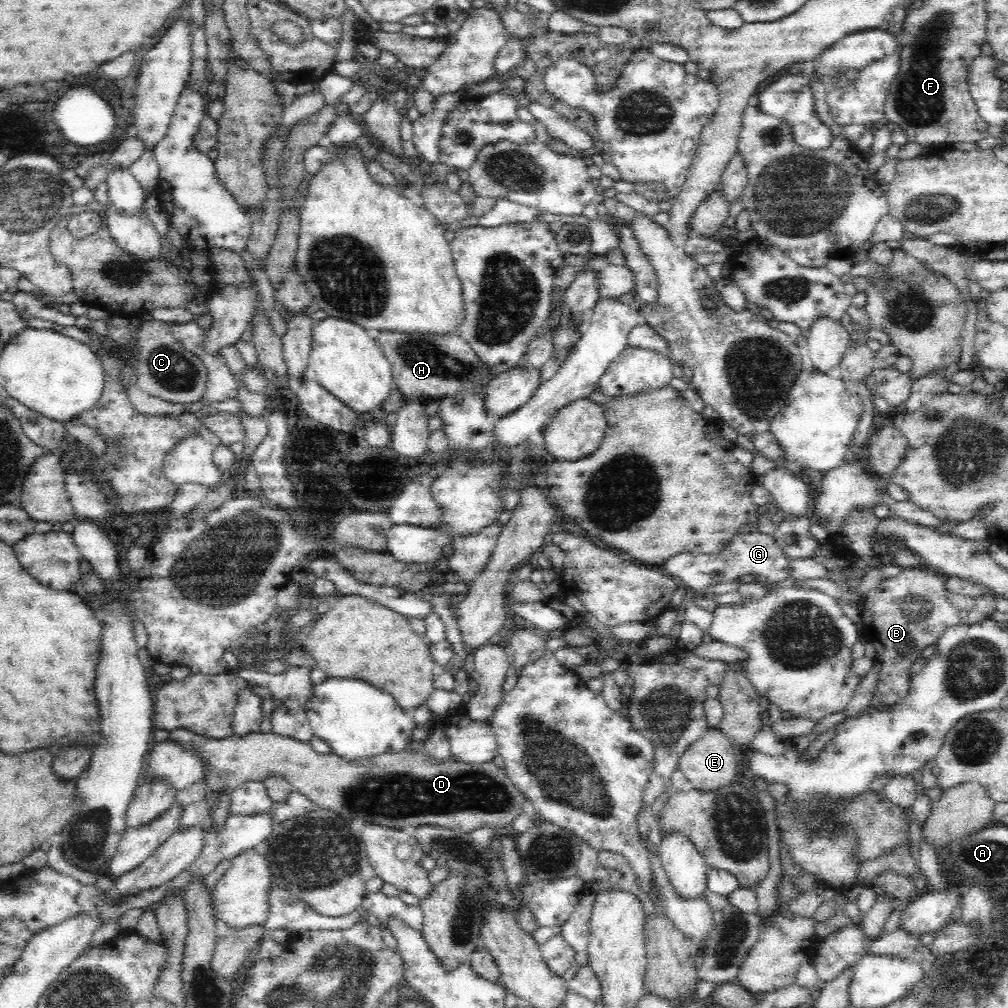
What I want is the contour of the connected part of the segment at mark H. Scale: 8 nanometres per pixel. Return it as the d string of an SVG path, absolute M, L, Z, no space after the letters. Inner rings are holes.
M380 332L375 342L390 361L393 383L406 401L418 401L426 406L434 400L466 393L478 393L483 401L490 381L494 378L492 366L482 362L458 333L452 336L433 336Z

